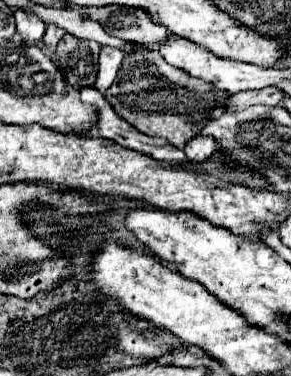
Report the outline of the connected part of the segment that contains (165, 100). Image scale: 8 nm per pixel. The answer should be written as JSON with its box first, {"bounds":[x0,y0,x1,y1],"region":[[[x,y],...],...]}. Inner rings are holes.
{"bounds":[105,54,217,148],"region":[[[127,54],[123,64],[121,64],[121,70],[113,82],[113,86],[105,92],[105,98],[109,100],[109,104],[113,106],[113,110],[123,116],[131,126],[135,126],[139,132],[147,134],[147,136],[161,136],[161,138],[167,138],[173,146],[177,148],[183,148],[193,136],[197,136],[203,126],[211,120],[213,116],[213,110],[217,108],[217,102],[215,102],[215,96],[213,92],[203,92],[203,94],[197,94],[197,92],[189,92],[189,90],[183,90],[183,86],[175,86],[171,84],[169,80],[165,80],[159,72],[157,72],[157,66],[139,58],[141,54]]]}

